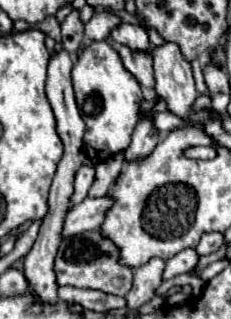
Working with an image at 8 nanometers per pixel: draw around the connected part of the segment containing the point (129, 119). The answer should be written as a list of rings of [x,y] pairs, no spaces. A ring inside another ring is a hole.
[[[107,40],[91,42],[73,66],[73,88],[81,118],[87,124],[83,144],[87,154],[101,162],[103,154],[117,154],[123,152],[129,142],[135,124],[139,122],[139,104],[141,104],[141,86],[129,74],[117,54],[117,50],[107,44]]]

